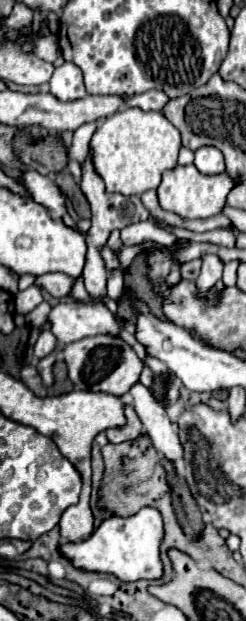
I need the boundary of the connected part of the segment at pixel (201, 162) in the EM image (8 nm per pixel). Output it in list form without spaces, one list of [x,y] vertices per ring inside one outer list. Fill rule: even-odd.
[[[200,147],[196,151],[194,165],[204,175],[218,175],[224,173],[224,157],[216,147]]]

